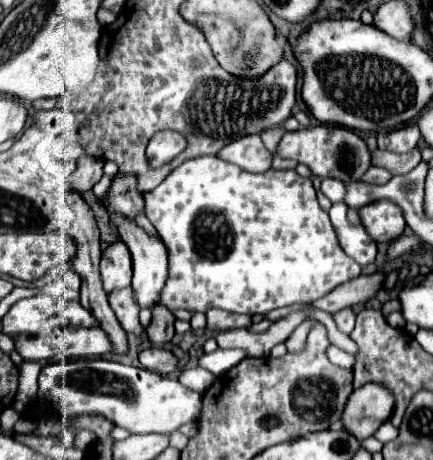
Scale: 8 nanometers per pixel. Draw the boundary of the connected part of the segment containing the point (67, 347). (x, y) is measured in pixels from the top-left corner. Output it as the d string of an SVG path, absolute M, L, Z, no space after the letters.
M57 328L51 336L55 356L61 360L69 358L97 358L111 350L107 334L99 328Z

